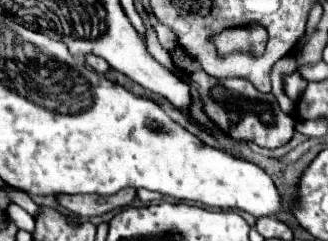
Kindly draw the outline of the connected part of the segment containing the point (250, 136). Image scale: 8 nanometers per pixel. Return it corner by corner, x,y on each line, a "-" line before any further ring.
191,72
191,80
199,84
201,102
209,118
231,138
235,140
253,140
265,148
277,148
291,140
295,130
295,120
289,114
283,114
277,98
273,94
261,94
243,78
213,78
207,72

